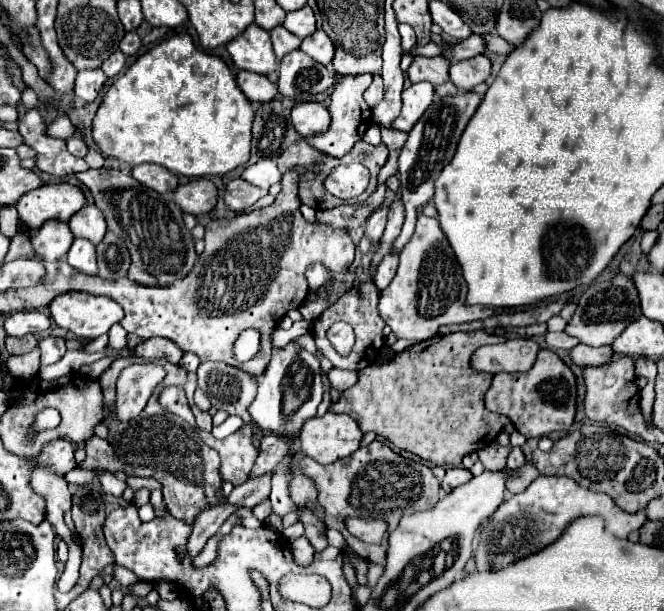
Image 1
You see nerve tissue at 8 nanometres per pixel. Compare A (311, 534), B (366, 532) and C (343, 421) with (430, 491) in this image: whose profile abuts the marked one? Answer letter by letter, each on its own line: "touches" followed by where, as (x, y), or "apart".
A: touches (323, 521)
B: touches (359, 537)
C: touches (332, 462)

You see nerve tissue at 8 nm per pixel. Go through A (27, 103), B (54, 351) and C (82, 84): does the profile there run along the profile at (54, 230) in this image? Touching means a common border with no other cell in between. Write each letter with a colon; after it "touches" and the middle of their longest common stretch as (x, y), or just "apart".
A: apart
B: apart
C: apart

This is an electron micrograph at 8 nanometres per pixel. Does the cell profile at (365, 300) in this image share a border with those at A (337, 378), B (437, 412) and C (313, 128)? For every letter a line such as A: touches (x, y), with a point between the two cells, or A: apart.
A: touches (346, 369)
B: touches (367, 366)
C: apart

